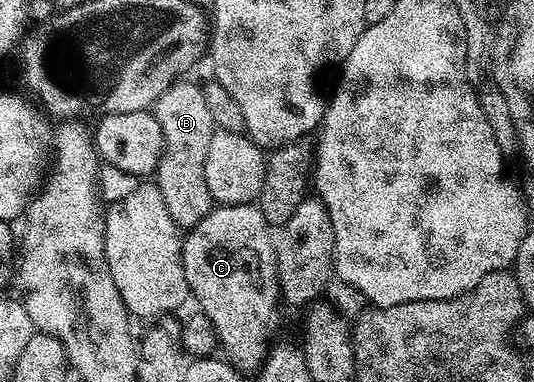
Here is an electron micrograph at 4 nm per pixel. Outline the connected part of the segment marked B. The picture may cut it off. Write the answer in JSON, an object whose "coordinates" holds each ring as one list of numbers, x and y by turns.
{"coordinates":[[182,83,170,85,153,104,151,111,156,116,165,139,165,149,161,151,161,160,157,164,155,183,163,194,178,229,188,230,203,222,203,218,207,218,207,214,215,207,211,190,207,188,205,173,215,125,205,88,202,85]]}

